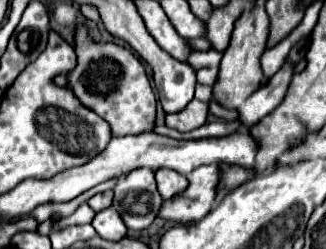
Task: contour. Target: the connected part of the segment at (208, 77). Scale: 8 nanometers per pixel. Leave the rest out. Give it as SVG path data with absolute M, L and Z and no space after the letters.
M202 67L202 69L198 69L198 81L214 87L214 83L218 81L218 67Z

